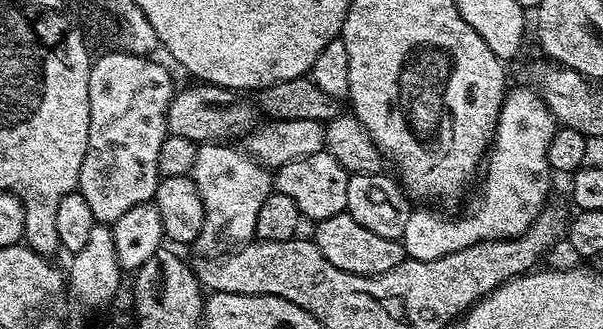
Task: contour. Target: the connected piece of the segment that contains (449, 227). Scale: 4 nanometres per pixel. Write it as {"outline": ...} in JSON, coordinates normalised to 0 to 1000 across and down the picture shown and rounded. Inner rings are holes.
{"outline":[[[847,267],[833,304],[819,426],[803,489],[799,565],[793,602],[768,660],[738,660],[720,629],[687,629],[677,653],[670,714],[663,726],[672,778],[682,793],[730,787],[750,763],[769,763],[783,739],[861,720],[909,620],[915,517],[905,462],[922,389],[922,371],[884,267]]]}

